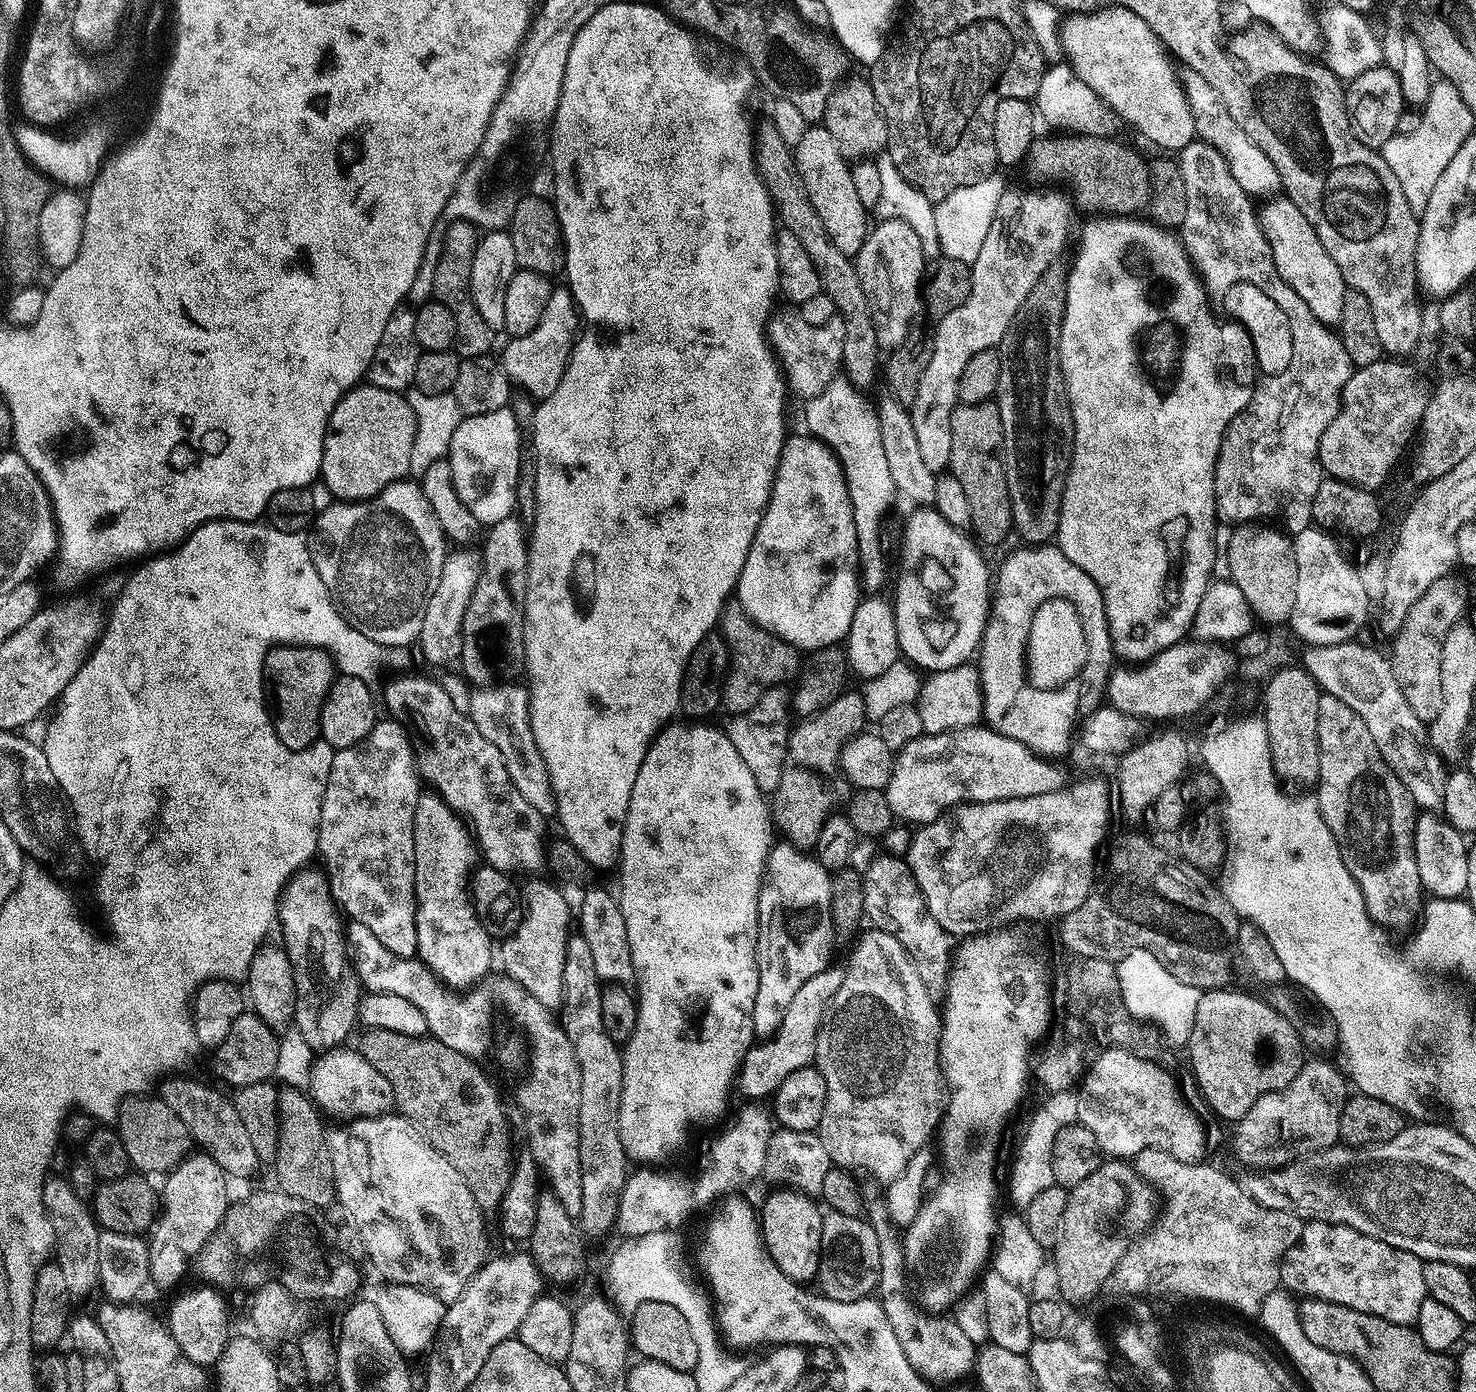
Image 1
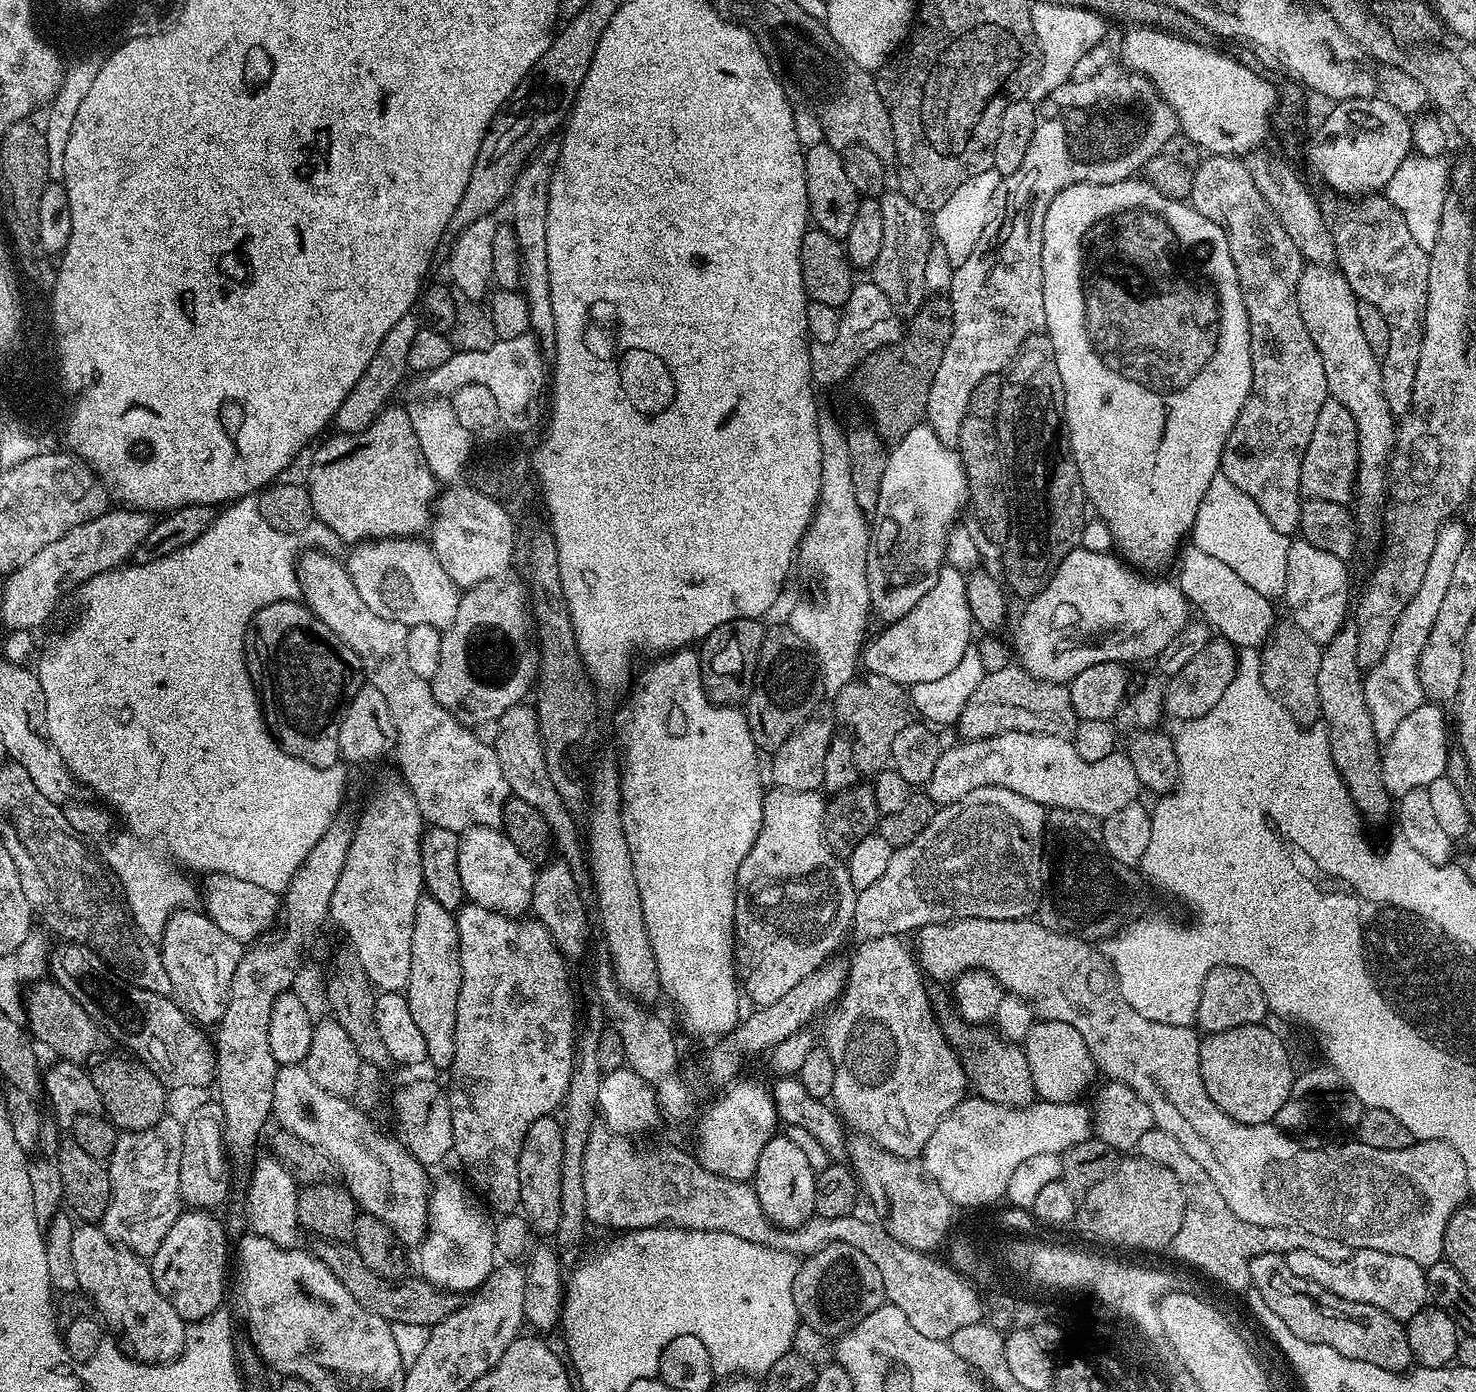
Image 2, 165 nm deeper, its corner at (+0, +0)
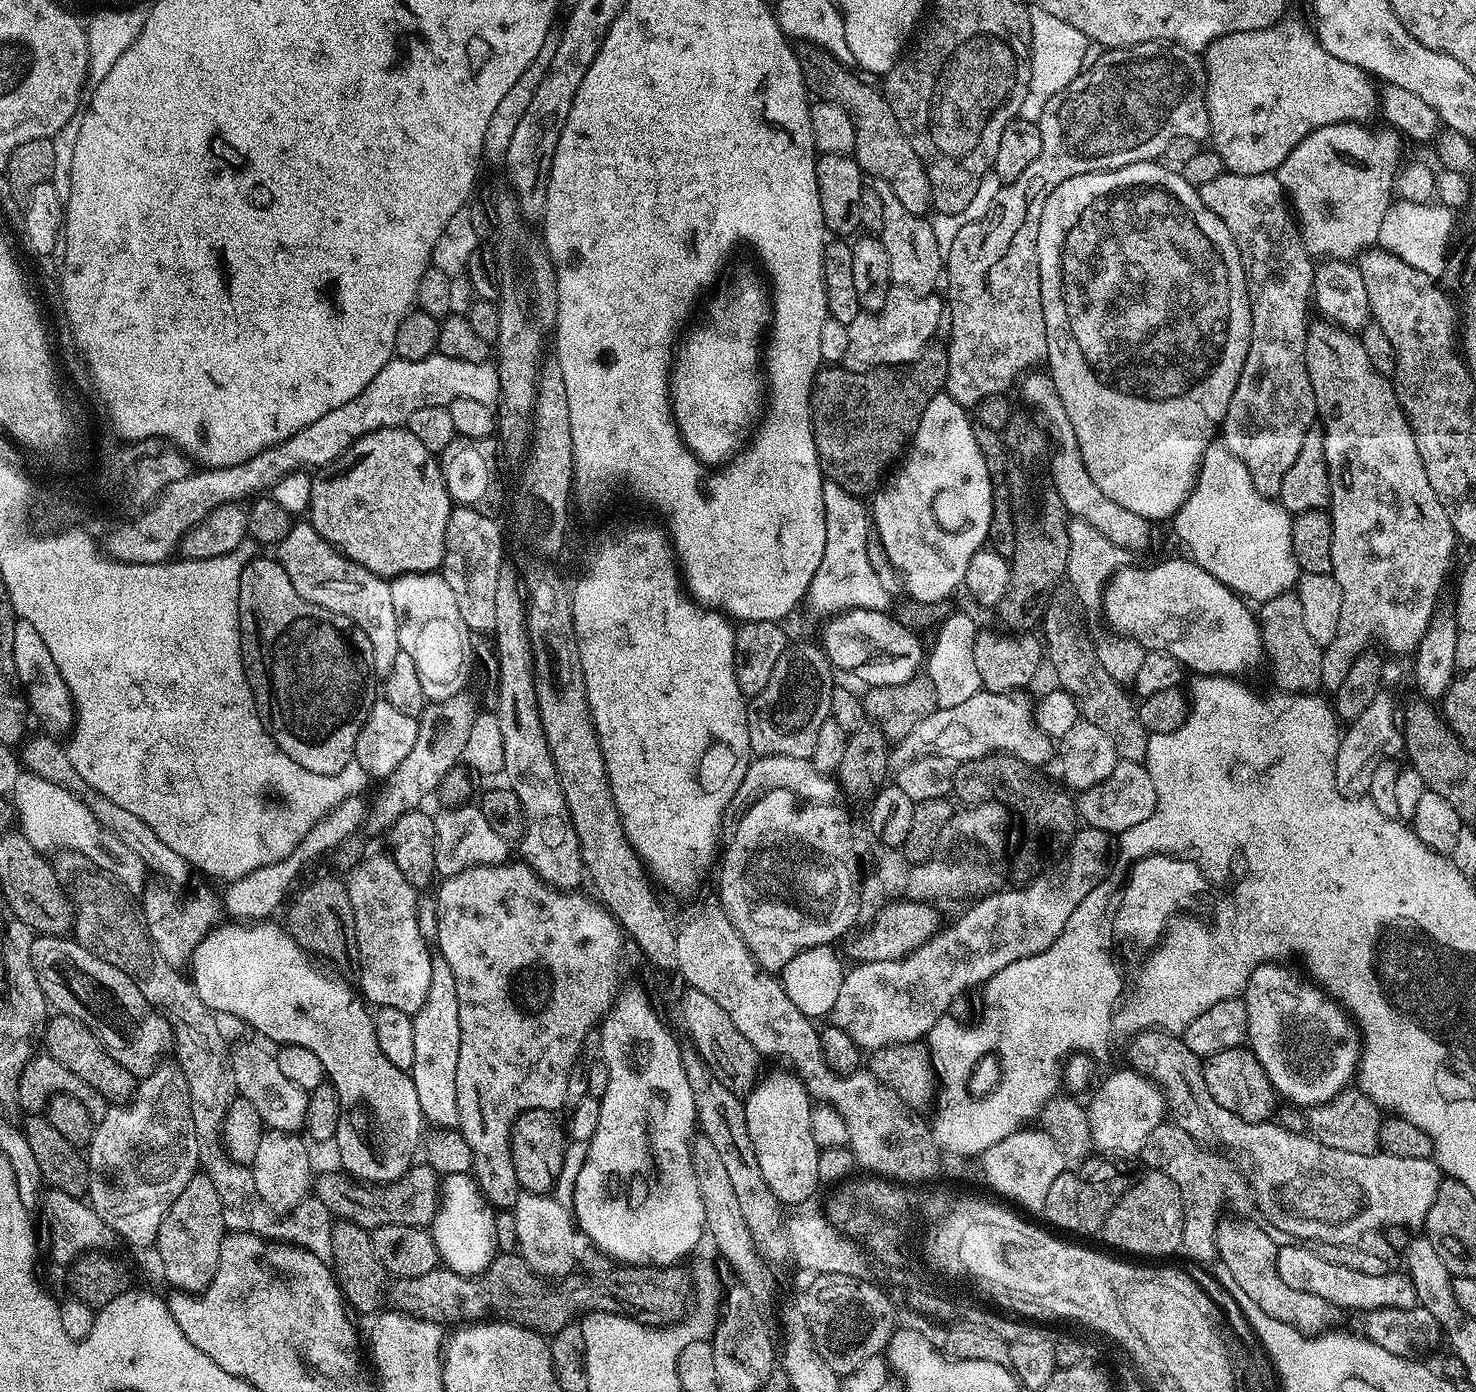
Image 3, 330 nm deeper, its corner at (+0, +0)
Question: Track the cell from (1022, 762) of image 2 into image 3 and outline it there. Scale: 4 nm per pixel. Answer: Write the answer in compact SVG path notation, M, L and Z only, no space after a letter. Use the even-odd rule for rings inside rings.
M1120 760L1109 777L1098 785L1081 791L1075 797L1079 819L1087 827L1097 828L1111 834L1119 834L1146 822L1156 812L1156 791L1147 767L1143 763Z

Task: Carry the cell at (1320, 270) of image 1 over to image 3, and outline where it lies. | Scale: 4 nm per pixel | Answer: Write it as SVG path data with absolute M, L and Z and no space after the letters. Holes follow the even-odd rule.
M1327 318L1309 323L1308 333L1304 339L1304 353L1306 354L1306 370L1310 374L1310 386L1314 390L1314 402L1319 423L1324 429L1324 459L1328 463L1328 477L1332 483L1332 502L1330 515L1332 517L1332 533L1334 542L1330 546L1330 558L1332 559L1331 575L1335 576L1338 586L1342 586L1342 614L1338 618L1338 631L1334 638L1330 638L1328 644L1322 648L1322 685L1325 689L1335 690L1342 686L1346 673L1360 653L1369 647L1372 635L1382 634L1388 628L1400 628L1400 632L1425 632L1431 620L1431 614L1437 607L1437 600L1445 591L1444 575L1452 564L1452 550L1458 545L1458 537L1452 529L1450 518L1446 510L1442 510L1442 502L1438 502L1438 494L1430 487L1430 478L1422 466L1422 458L1418 454L1416 439L1412 433L1412 427L1408 424L1403 410L1396 397L1396 389L1393 381L1387 376L1378 374L1374 366L1370 366L1370 358L1366 358L1366 350L1362 350L1362 342L1359 335L1353 334L1349 329L1335 324Z

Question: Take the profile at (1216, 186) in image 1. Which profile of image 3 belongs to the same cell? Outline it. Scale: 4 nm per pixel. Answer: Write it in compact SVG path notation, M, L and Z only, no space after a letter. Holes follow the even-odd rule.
M1225 170L1198 191L1202 202L1220 219L1226 230L1230 230L1238 246L1252 306L1252 337L1234 398L1230 398L1230 406L1226 410L1222 443L1232 451L1234 458L1242 462L1242 466L1246 466L1254 482L1254 490L1263 496L1276 498L1282 490L1282 478L1286 478L1286 470L1294 466L1302 450L1302 438L1318 420L1304 353L1304 339L1310 323L1308 304L1310 308L1314 260L1304 246L1297 218L1276 174L1234 174Z

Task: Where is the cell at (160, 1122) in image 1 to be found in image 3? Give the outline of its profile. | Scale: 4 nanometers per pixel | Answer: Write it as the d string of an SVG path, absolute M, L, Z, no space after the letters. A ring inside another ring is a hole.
M53 1015L47 1021L43 1032L44 1044L48 1047L45 1048L47 1055L62 1062L62 1066L66 1066L66 1070L78 1074L78 1078L82 1078L82 1082L94 1086L94 1090L98 1090L98 1094L102 1094L113 1105L123 1105L135 1096L138 1087L137 1077L132 1076L130 1070L126 1070L126 1066L122 1066L122 1062L115 1060L104 1049L103 1042L82 1022L78 1022L78 1018Z

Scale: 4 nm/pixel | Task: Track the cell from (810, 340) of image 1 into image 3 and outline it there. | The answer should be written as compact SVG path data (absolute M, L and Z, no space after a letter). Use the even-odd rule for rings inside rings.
M894 286L888 291L886 302L880 312L861 310L858 317L847 328L849 345L841 367L851 372L865 372L868 369L884 367L887 364L907 364L920 355L933 343L938 325L938 316L942 309L939 295L919 296L905 288Z

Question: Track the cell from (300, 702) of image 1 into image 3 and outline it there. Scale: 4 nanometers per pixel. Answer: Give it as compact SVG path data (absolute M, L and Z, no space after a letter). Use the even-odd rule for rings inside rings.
M257 555L248 565L239 572L240 585L238 586L238 614L240 615L240 658L244 662L244 673L250 682L252 697L256 703L256 715L264 723L264 728L272 735L272 740L298 766L310 770L314 774L338 774L346 770L346 766L353 763L356 754L356 739L366 722L366 714L370 714L372 701L377 699L376 663L374 650L370 646L370 638L366 638L366 630L362 630L350 618L342 614L334 614L314 602L306 602L298 590L294 590L294 582L290 582L290 574L281 566L279 559ZM276 700L300 700L300 728L280 728L280 704Z

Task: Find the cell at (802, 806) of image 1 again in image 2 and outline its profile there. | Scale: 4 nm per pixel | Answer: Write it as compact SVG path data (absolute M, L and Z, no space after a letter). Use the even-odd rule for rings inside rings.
M871 674L857 675L834 698L836 704L835 719L852 728L854 747L858 753L856 766L861 773L875 774L881 767L889 763L894 738L898 732L910 723L910 696L905 685L890 682L890 678L882 678Z

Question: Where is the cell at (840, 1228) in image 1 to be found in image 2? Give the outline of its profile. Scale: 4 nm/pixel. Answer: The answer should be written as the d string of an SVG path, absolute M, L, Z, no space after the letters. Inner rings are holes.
M827 1244L799 1265L794 1302L801 1321L808 1322L818 1335L845 1336L886 1302L880 1268L852 1244Z

